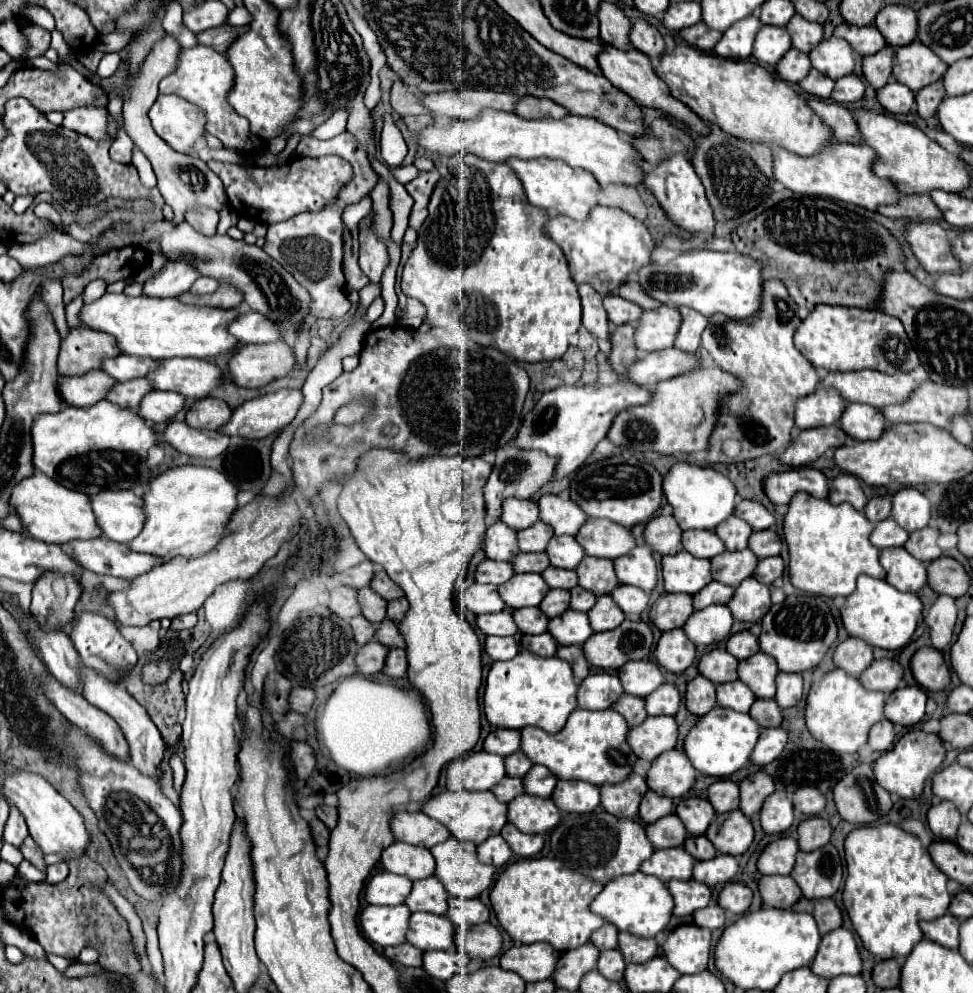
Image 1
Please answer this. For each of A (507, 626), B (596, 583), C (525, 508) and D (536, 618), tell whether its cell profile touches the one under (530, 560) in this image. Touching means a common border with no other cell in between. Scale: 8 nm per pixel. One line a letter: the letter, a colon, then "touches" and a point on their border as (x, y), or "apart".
A: apart
B: apart
C: apart
D: apart

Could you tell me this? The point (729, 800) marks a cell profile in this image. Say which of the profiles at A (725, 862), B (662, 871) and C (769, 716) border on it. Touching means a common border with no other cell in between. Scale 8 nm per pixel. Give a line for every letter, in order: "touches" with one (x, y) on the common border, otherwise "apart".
A: apart
B: apart
C: apart

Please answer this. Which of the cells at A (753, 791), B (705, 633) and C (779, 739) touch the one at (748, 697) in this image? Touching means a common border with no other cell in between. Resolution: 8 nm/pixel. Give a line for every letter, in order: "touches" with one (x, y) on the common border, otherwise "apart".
A: apart
B: apart
C: apart

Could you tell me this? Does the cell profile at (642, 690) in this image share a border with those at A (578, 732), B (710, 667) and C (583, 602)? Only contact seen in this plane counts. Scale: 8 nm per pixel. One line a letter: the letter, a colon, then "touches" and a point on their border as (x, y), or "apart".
A: apart
B: apart
C: apart

